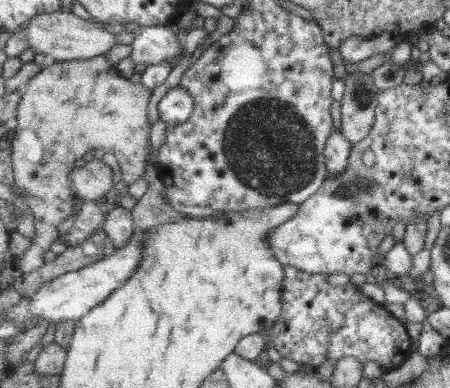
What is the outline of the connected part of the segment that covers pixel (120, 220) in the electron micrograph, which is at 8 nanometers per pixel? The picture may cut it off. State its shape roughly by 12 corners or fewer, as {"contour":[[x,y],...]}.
{"contour":[[116,207],[103,230],[111,250],[126,248],[135,231],[133,214]]}

